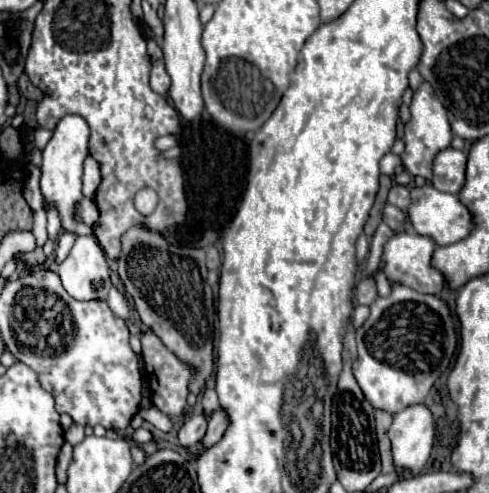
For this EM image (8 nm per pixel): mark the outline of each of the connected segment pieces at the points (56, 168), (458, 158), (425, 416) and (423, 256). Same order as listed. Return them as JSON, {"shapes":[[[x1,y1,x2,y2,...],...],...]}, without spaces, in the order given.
{"shapes":[[[67,115,59,121,57,129,53,131,51,141,43,149,43,163,41,163,41,195,43,195,43,205,45,209,57,209,61,217,61,227,63,231,73,231,77,235,87,235,91,233,89,227,81,225,75,221,75,207,83,199,81,191,81,177,83,177,83,159,89,155,87,153,87,139,89,139,89,125,85,123,83,117,79,115]],[[453,147,443,149,433,159,431,185,439,191,457,195,465,183,465,167,467,167,467,155,463,151,457,151]],[[411,405,393,417,389,429,393,465,399,471,409,471,413,475,421,473,435,437,435,423,431,411,425,405]],[[403,231,403,233,395,233,389,237,389,241,383,245,383,273,389,279,391,285,405,285,411,287,419,293,431,293,437,295,443,289,443,275,431,267,431,255,435,251,435,243,429,237,417,235,413,231]]]}

